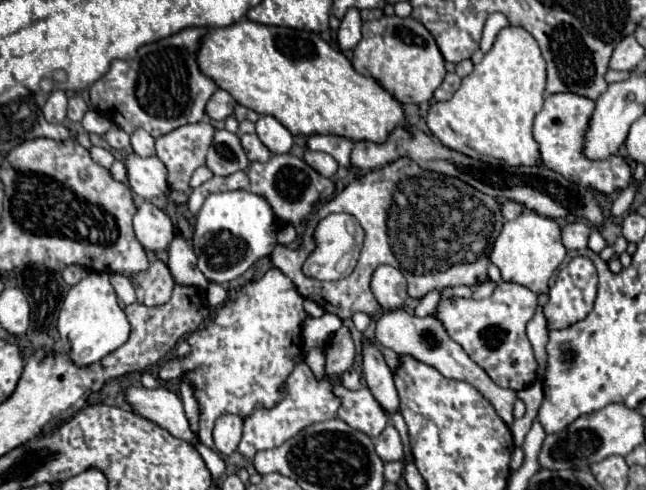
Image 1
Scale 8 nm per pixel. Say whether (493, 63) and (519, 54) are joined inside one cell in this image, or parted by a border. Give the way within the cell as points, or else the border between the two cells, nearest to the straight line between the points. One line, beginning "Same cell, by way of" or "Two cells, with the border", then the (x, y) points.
Same cell, by way of (506, 65)

